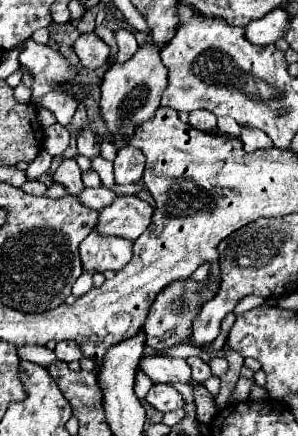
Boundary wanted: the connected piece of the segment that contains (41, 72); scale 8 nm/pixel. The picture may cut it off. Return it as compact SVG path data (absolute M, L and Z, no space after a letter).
M32 39L26 41L26 47L20 53L20 65L24 65L34 79L32 97L42 97L56 85L74 81L78 75L78 69L70 65L64 55Z

